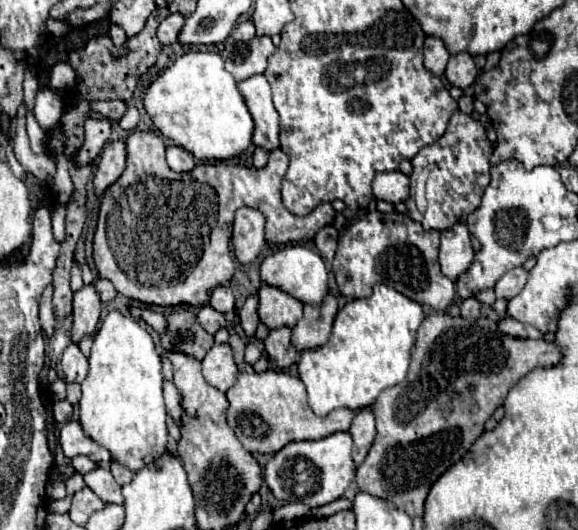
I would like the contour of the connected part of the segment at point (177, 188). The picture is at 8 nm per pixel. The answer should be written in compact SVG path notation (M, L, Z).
M131 132L125 140L127 144L127 168L125 172L121 174L121 178L111 184L107 188L107 192L103 194L103 200L101 200L101 208L99 208L99 222L97 222L97 230L95 230L95 240L93 240L93 262L95 262L95 268L97 268L97 274L99 278L107 278L113 282L115 290L127 298L133 298L137 302L143 302L143 304L151 304L151 306L177 306L177 304L189 304L189 306L197 306L201 308L207 300L209 300L209 294L213 288L217 286L229 286L229 280L235 272L235 262L230 252L230 241L232 237L232 224L234 221L235 210L241 208L241 206L255 206L259 208L265 216L267 216L267 242L269 244L287 244L287 242L309 242L315 238L315 234L325 226L325 224L331 224L336 216L336 211L331 204L319 204L313 212L305 214L305 216L295 216L291 214L285 206L283 206L283 200L281 200L281 182L283 182L283 176L287 172L287 156L281 152L281 150L273 150L271 156L269 156L269 162L267 166L263 168L253 168L253 166L233 166L233 164L225 164L225 162L217 162L217 164L199 164L193 168L193 172L173 172L167 162L165 162L165 144L159 136L155 136L153 132Z

